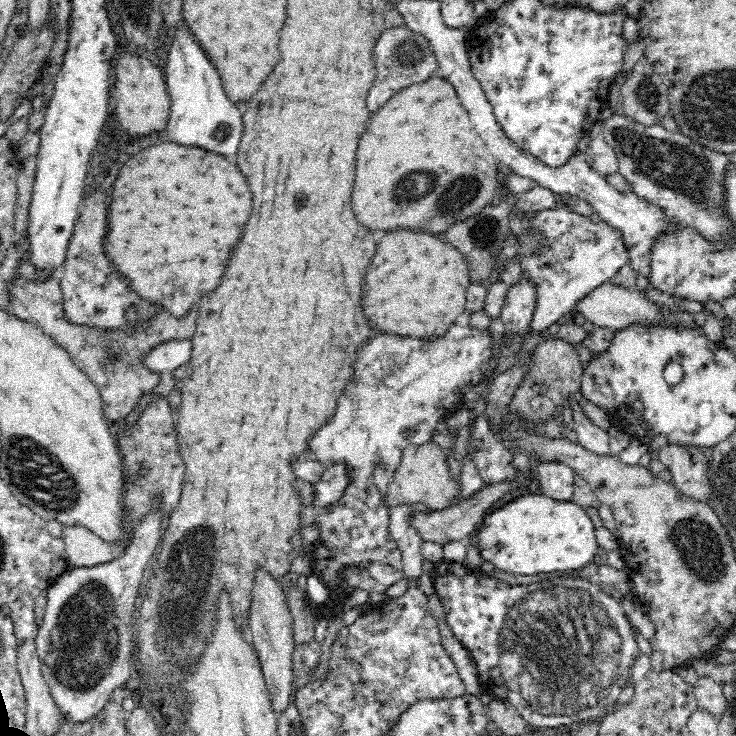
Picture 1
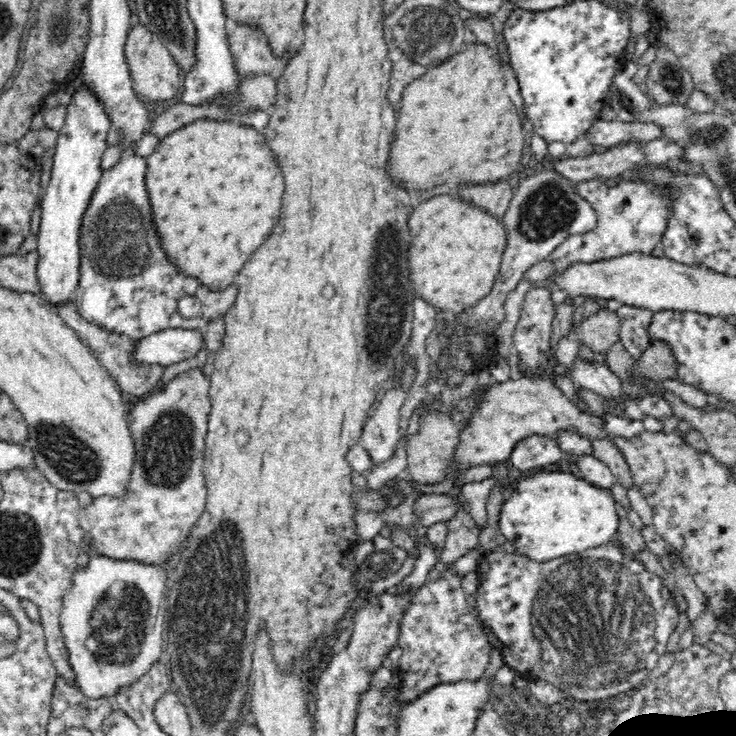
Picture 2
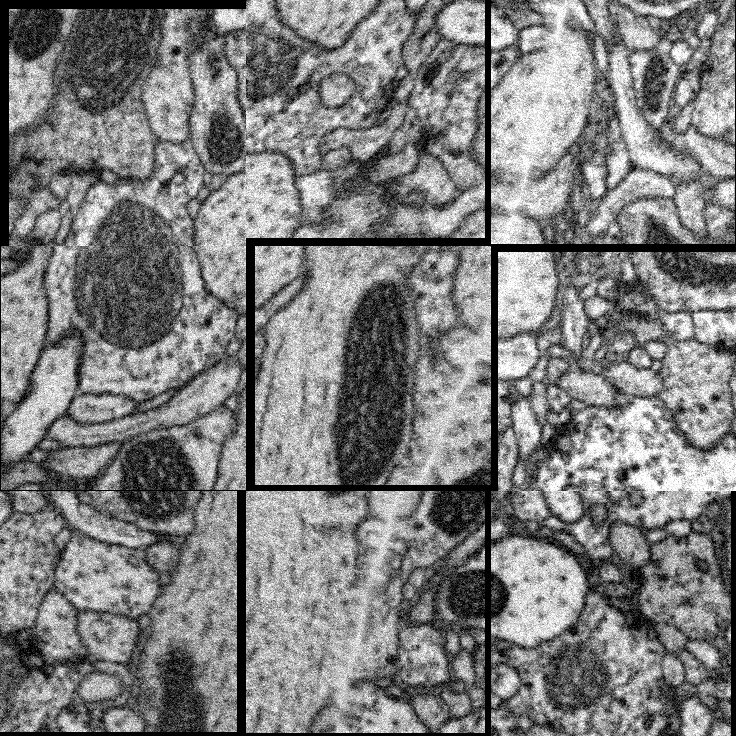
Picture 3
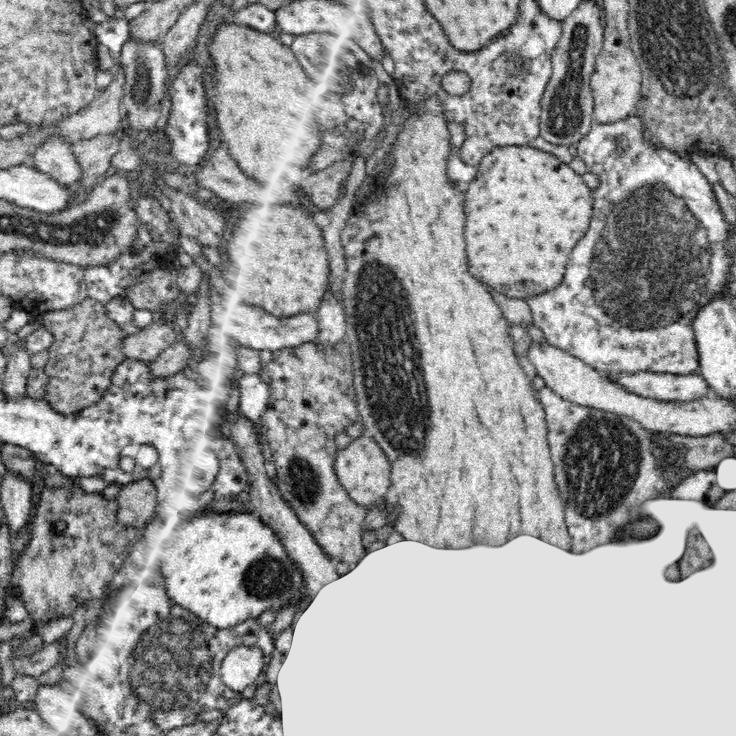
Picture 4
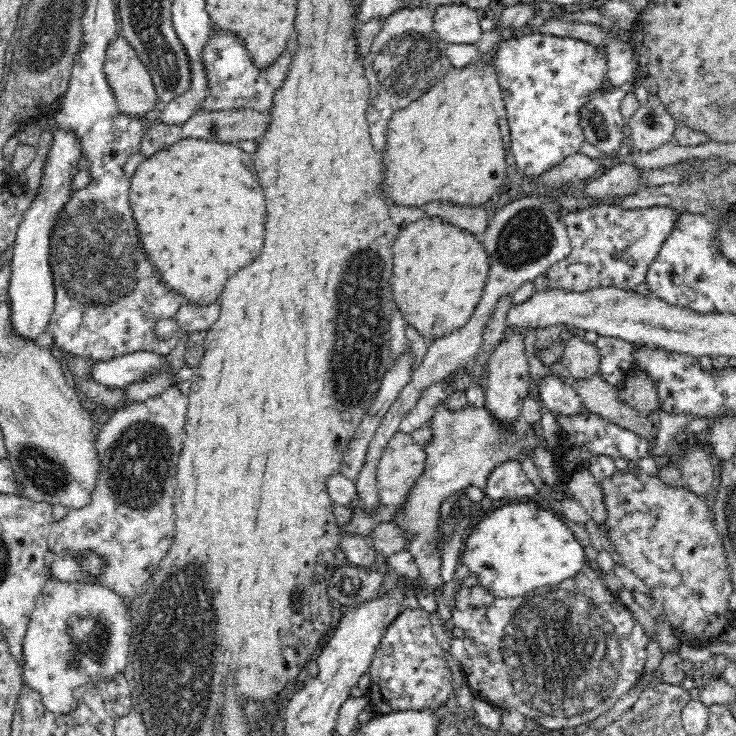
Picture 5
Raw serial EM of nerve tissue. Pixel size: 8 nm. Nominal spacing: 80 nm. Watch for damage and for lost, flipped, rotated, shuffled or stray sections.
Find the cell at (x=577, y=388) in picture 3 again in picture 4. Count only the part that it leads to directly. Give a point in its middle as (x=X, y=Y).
(x=170, y=361)

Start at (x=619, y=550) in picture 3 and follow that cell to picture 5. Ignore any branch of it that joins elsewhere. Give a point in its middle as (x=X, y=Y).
(x=581, y=484)

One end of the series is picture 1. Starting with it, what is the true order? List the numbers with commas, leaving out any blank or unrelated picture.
1, 2, 5, 4, 3

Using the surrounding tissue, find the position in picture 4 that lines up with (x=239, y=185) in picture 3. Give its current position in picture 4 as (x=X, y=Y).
(x=541, y=166)

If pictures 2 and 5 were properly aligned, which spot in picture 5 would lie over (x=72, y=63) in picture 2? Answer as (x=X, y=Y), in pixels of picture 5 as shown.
(x=54, y=79)

